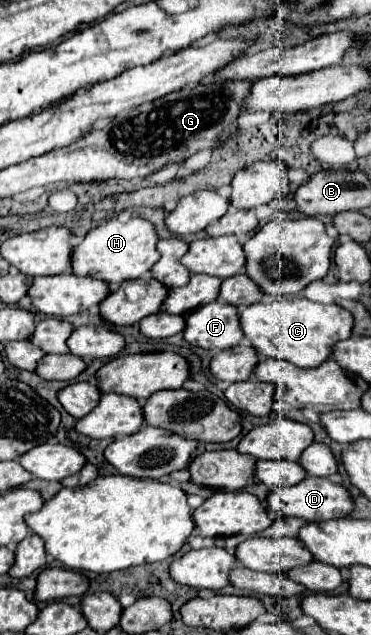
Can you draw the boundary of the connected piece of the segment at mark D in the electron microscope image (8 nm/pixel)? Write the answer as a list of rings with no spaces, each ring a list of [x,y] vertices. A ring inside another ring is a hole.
[[[306,477],[298,485],[278,487],[270,491],[266,503],[268,511],[274,511],[284,517],[300,517],[304,521],[328,521],[328,519],[348,517],[348,513],[354,509],[350,493],[342,485],[330,483],[326,477]]]

